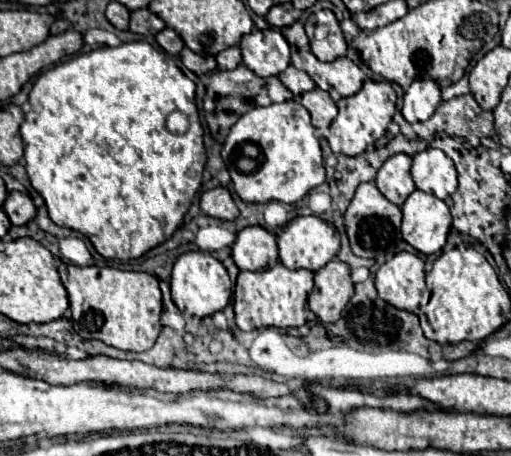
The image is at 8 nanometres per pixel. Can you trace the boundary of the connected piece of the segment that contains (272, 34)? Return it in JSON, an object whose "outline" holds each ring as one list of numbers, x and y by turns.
{"outline":[[254,28,242,38,240,50,256,76,278,76,290,66,290,46,278,28]]}

